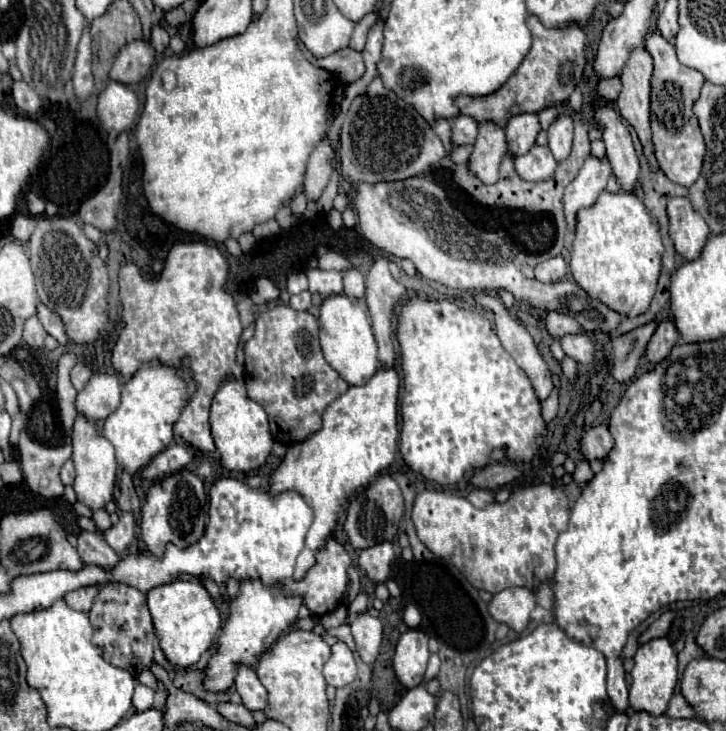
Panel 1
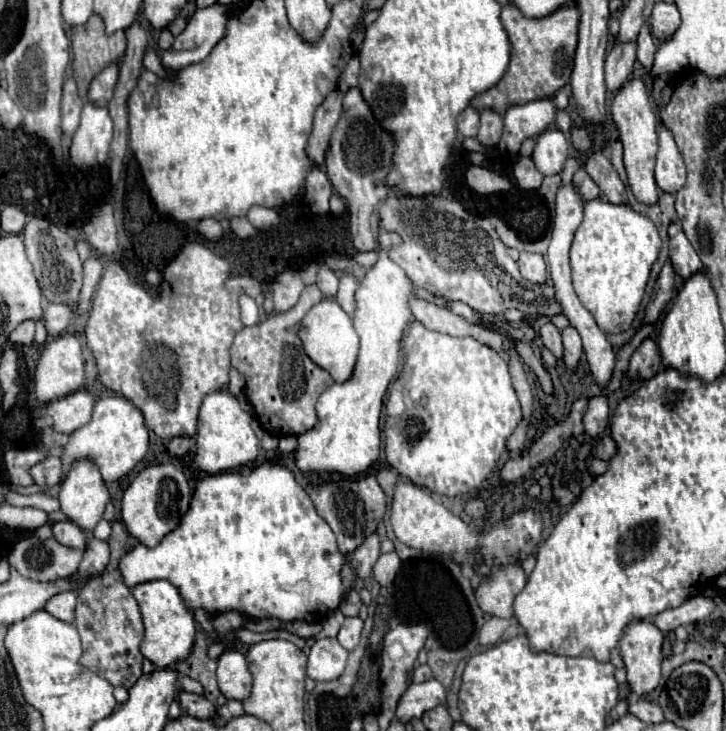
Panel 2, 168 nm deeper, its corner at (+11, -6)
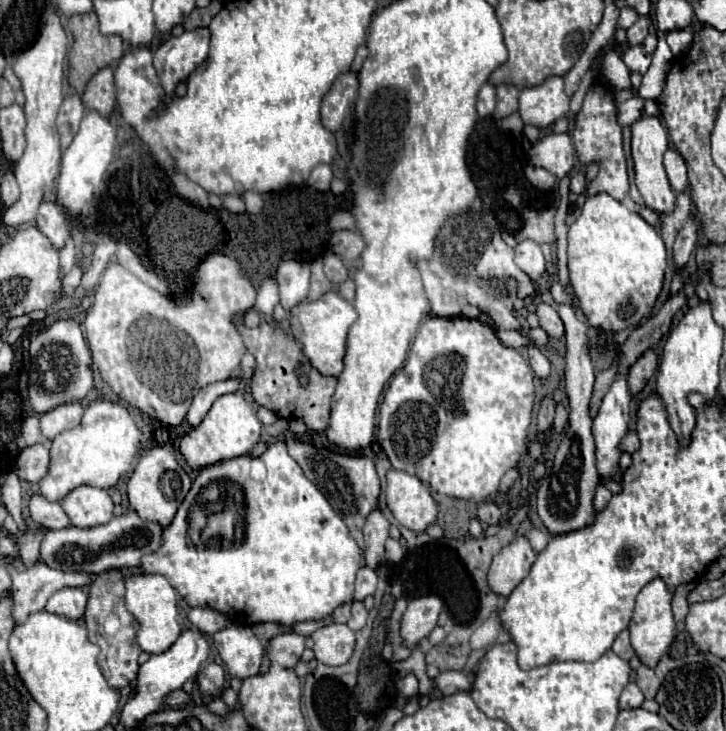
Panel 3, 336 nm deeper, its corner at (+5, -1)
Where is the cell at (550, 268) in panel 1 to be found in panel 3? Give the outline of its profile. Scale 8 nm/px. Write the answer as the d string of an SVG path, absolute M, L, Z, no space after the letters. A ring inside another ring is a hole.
M522 240L516 248L516 264L532 278L538 280L544 274L544 256L542 256L542 248L540 244L532 242L532 240Z

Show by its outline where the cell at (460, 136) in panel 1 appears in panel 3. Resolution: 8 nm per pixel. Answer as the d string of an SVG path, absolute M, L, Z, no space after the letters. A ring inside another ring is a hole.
M484 84L484 86L480 88L478 102L476 102L478 116L480 116L480 118L490 116L490 114L492 114L492 110L494 110L494 106L496 106L496 90L494 90L494 86Z

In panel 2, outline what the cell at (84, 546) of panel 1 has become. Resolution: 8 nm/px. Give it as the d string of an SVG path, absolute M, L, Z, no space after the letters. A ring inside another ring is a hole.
M56 521L52 523L52 533L54 533L54 539L60 541L62 545L66 547L84 547L86 545L86 537L84 533L70 521Z

